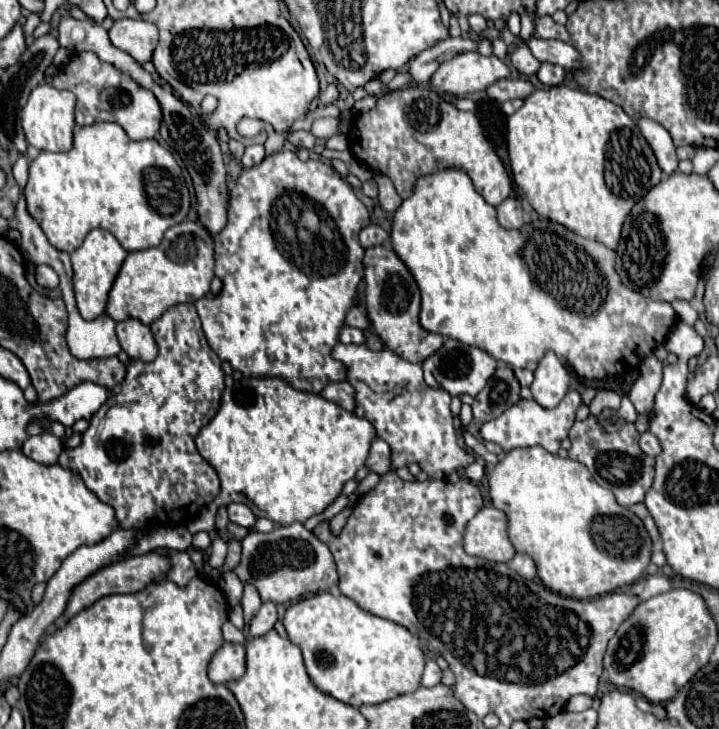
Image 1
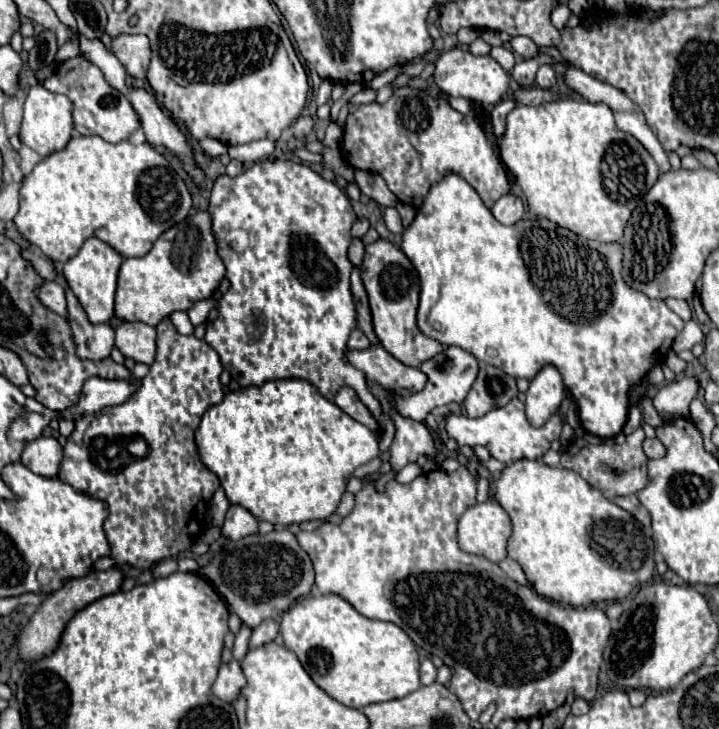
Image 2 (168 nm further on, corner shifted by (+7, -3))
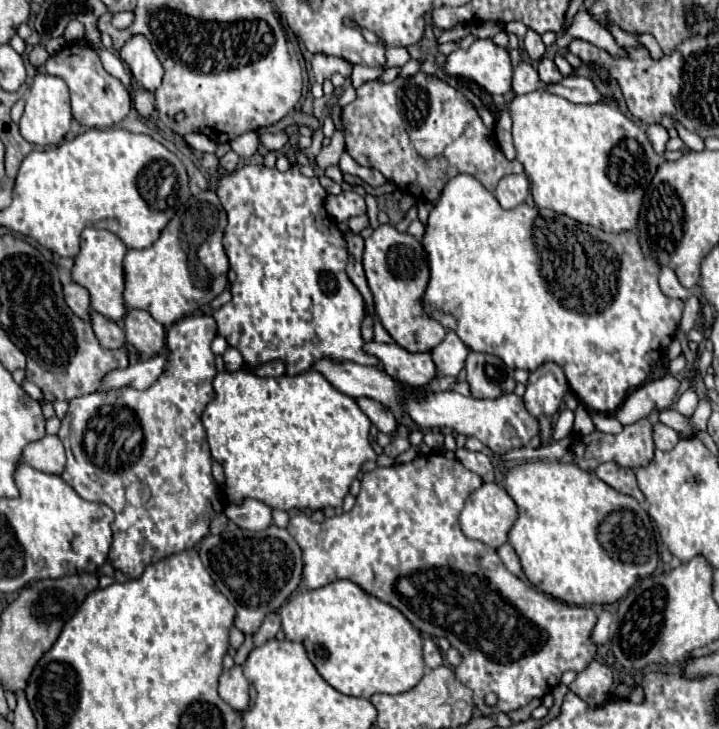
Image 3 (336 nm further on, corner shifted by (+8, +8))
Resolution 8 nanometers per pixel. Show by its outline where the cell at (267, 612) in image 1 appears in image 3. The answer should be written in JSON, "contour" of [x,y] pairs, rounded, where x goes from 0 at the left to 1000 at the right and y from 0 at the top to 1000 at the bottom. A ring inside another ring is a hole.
{"contour":[[[373,841],[367,846],[367,855],[359,860],[359,866],[353,868],[353,885],[364,885],[367,879],[378,877],[389,863],[389,844],[387,841]]]}

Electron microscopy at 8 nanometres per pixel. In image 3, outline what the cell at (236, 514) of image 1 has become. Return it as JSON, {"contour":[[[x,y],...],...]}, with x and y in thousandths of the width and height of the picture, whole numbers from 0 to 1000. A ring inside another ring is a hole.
{"contour":[[[339,684],[337,690],[317,690],[312,706],[337,726],[362,728],[378,717],[378,698],[356,684]]]}

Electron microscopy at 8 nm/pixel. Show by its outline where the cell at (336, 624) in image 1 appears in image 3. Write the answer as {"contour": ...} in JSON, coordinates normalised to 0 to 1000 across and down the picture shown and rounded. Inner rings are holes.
{"contour":[[[462,797],[445,808],[409,813],[389,835],[392,866],[401,879],[417,879],[439,920],[473,951],[515,959],[520,951],[562,951],[590,926],[587,874],[545,830],[506,813],[490,797]]]}

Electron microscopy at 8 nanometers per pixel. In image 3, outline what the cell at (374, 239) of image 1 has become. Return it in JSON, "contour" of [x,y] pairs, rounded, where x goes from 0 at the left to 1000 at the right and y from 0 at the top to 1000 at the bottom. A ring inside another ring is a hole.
{"contour":[[[478,262],[476,267],[459,267],[453,287],[456,287],[456,295],[473,306],[473,303],[484,303],[487,298],[506,295],[509,278],[498,265]]]}

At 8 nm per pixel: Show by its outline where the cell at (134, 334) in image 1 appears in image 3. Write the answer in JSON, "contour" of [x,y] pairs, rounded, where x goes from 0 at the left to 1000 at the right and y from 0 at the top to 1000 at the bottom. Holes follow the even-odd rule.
{"contour":[[[181,424],[172,435],[172,460],[200,492],[214,490],[228,479],[228,446],[223,446],[206,427]]]}

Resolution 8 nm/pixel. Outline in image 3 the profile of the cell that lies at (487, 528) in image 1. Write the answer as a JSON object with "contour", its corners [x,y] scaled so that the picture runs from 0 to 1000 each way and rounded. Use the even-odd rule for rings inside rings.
{"contour":[[[673,663],[668,671],[662,671],[651,682],[651,687],[640,704],[640,726],[651,739],[670,742],[670,745],[682,748],[684,753],[693,753],[695,748],[701,748],[707,742],[707,728],[715,720],[718,709],[720,709],[718,690],[701,674],[701,668],[693,663]]]}

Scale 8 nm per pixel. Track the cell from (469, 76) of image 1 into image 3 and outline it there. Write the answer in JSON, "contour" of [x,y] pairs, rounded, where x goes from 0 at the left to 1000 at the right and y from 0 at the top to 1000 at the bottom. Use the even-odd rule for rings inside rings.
{"contour":[[[662,53],[651,67],[629,70],[620,78],[618,100],[662,111],[684,130],[704,128],[712,111],[707,70],[687,62],[682,53]]]}

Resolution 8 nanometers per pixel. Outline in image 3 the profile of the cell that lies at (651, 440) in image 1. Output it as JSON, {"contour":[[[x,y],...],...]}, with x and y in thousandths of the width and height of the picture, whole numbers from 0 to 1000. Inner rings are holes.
{"contour":[[[921,580],[910,583],[910,610],[912,610],[912,616],[932,619],[940,610],[943,602],[946,602],[946,597],[935,586],[926,586]]]}

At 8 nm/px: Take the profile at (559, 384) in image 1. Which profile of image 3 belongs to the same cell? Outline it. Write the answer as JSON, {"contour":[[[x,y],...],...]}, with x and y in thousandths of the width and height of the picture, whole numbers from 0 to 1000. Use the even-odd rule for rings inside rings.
{"contour":[[[757,498],[737,512],[729,539],[729,556],[743,572],[771,569],[787,536],[790,525],[784,509],[773,498]]]}

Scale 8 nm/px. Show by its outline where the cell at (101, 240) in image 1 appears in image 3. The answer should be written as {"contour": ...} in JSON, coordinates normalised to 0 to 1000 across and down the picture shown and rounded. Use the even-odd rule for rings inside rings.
{"contour":[[[117,314],[114,317],[114,333],[111,333],[111,347],[103,353],[103,366],[100,366],[100,383],[122,396],[125,402],[125,418],[145,435],[156,440],[167,440],[175,429],[175,418],[170,410],[172,399],[172,366],[170,355],[175,350],[175,336],[153,317],[145,314]]]}

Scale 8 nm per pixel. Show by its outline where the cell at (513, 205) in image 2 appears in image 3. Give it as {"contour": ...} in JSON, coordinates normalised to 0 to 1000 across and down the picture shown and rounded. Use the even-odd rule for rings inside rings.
{"contour":[[[729,237],[698,243],[687,267],[690,267],[693,278],[698,281],[698,287],[715,287],[715,284],[726,281],[734,267],[734,243]]]}

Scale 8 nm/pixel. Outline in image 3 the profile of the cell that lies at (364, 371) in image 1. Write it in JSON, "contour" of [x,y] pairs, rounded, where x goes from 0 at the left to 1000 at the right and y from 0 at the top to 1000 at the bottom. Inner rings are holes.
{"contour":[[[523,468],[509,471],[503,479],[506,484],[526,490],[542,517],[567,528],[592,528],[606,512],[598,484],[570,484],[551,471]]]}

